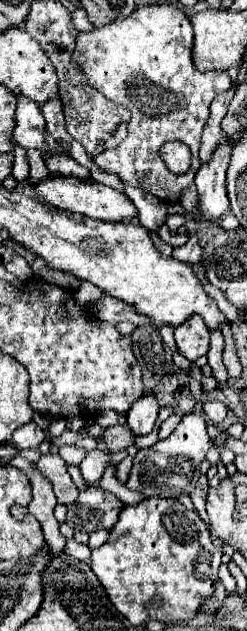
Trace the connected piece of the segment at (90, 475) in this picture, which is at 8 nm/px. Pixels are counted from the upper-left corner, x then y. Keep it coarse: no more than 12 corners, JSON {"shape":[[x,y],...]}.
{"shape":[[90,451],[80,463],[80,473],[88,485],[96,485],[110,457]]}

